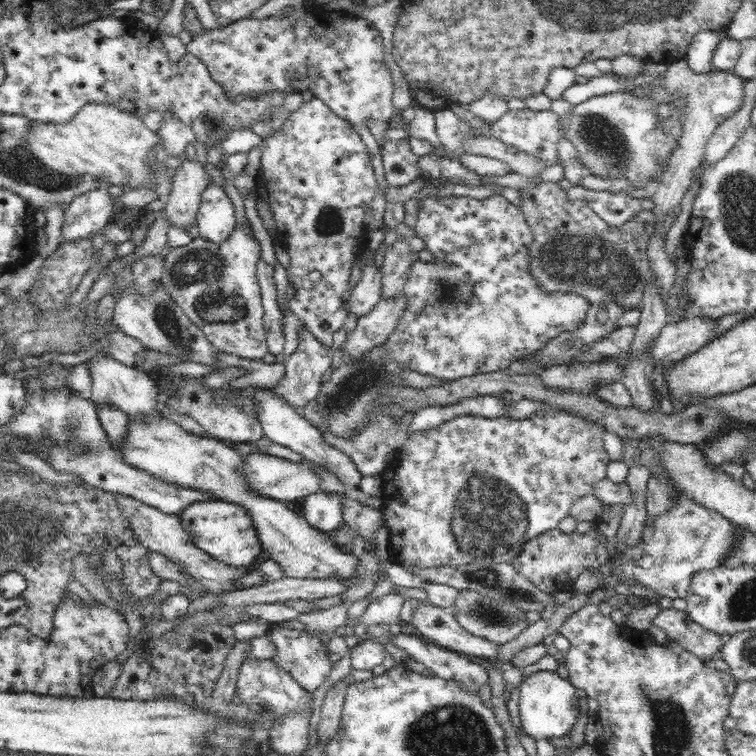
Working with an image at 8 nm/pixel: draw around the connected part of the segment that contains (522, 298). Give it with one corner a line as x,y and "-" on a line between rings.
491,195
483,200
470,197
430,197
422,200
420,203
419,212
411,223
418,235
426,239
427,249
431,250
436,256
437,263
417,262
416,269
412,271
409,281
405,286
405,293
409,298
408,308
401,316
396,330
390,335
388,342
385,343
391,355
395,356
400,362
407,364
407,368
417,370
418,373
423,375
431,375
446,382
495,372
498,369
506,370
511,365
512,360
522,356
524,351
534,352
538,348
544,348
549,340
556,338
561,332
573,331
583,325
587,308
589,307
586,299
574,293
550,295
542,291
534,283
534,278
528,272
528,244
531,242
531,233
516,204
512,204
502,195

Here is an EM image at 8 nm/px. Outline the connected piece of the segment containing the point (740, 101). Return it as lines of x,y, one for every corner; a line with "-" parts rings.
686,59
669,65
669,71
663,79
670,91
680,91
682,95
686,93
688,101
692,104
686,112
686,128
676,142
677,148
671,152
668,168
658,178
659,185
652,197
655,203
654,213
667,213
681,204
690,183
702,168
708,141
728,118
734,116
738,109
744,108
746,104
746,79
738,76
733,70
715,69
698,74
696,71
690,71
687,65

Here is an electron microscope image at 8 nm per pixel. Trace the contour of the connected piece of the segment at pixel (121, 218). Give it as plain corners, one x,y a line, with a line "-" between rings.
116,199
112,214
110,214
109,224
118,225
126,232
134,232
134,230
146,230
146,238
148,233
154,226
155,214
150,206
142,206
142,208
134,208
133,206
124,206
124,203

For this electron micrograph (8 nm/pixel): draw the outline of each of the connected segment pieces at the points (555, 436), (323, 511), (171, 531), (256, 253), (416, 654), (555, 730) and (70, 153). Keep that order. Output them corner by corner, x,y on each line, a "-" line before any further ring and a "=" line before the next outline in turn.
539,407
530,412
530,416
522,419
511,419
508,416
486,418
478,414
465,414
443,422
440,426
426,430
411,430
408,440
396,452
395,459
388,463
382,472
383,480
383,515
385,525
389,527
391,560
401,563
412,563
420,567
452,565
458,567
481,558
505,560
511,563
514,554
520,550
526,539
534,538
543,532
558,527
562,518
569,515
571,506
583,496
593,492
595,482
606,478
606,468
611,460
603,441
605,428
596,423
590,423
582,417
552,407
=
324,492
309,494
305,497
303,510
308,522
322,532
338,528
344,516
344,503
348,499
340,492
=
120,492
115,493
115,501
118,503
124,519
128,521
133,533
144,547
164,553
173,561
179,560
180,563
184,563
188,567
188,571
196,579
202,581
211,594
224,596
226,594
236,594
236,592
248,590
248,588
242,589
242,586
240,586
240,580
246,578
246,575
248,575
248,567
236,567
225,564
221,560
214,558
206,550
202,550
194,542
190,531
186,530
181,515
162,512
159,508
150,506
133,496
128,496
=
245,214
238,220
230,235
220,242
193,239
188,245
172,247
165,256
161,282
172,298
184,309
184,312
199,325
204,337
212,343
216,351
251,359
262,359
270,352
267,333
264,326
264,303
261,301
261,286
257,279
257,266
260,262
260,240
254,236
254,230
=
388,634
388,643
401,648
418,662
424,663
427,668
434,670
438,676
459,680
467,684
471,690
479,690
489,680
487,667
483,664
470,661
467,655
456,653
445,647
426,644
422,636
408,634
=
540,670
525,677
519,688
518,714
526,736
534,738
536,742
568,738
576,722
582,718
582,708
578,703
580,697
571,681
566,681
556,671
=
102,102
84,104
70,121
64,123
29,120
28,129
22,136
22,145
25,145
34,157
50,168
56,168
60,173
78,175
84,172
89,179
104,176
114,185
123,186
129,183
130,188
140,186
146,180
150,170
150,165
144,164
147,151
159,143
158,135
147,128
136,113

